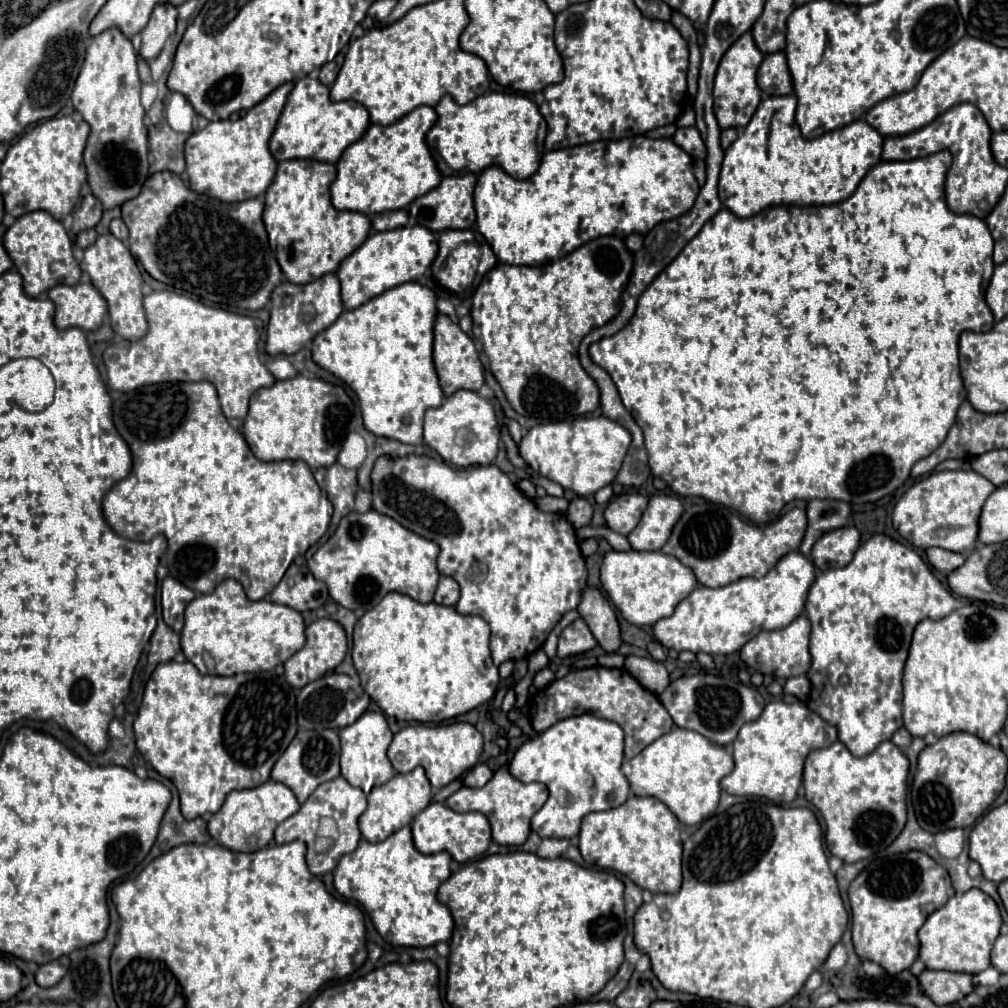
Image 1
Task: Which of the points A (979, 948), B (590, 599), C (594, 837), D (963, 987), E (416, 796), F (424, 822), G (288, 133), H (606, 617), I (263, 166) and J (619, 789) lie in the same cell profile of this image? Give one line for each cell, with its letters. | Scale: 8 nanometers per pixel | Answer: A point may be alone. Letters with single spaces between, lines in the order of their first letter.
A
B H
C
D
E
F
G
I
J

